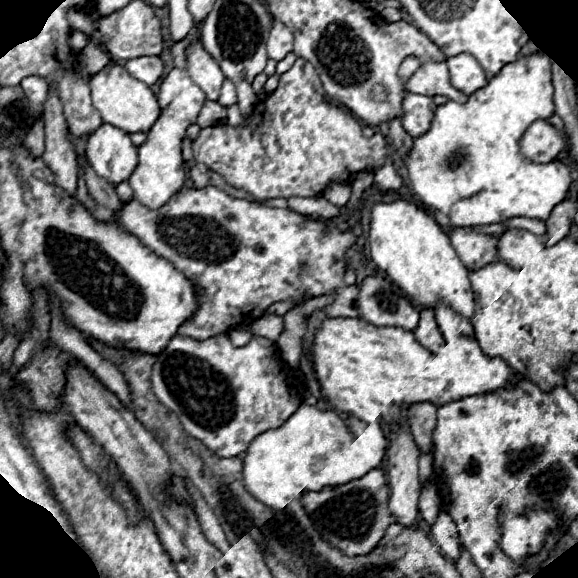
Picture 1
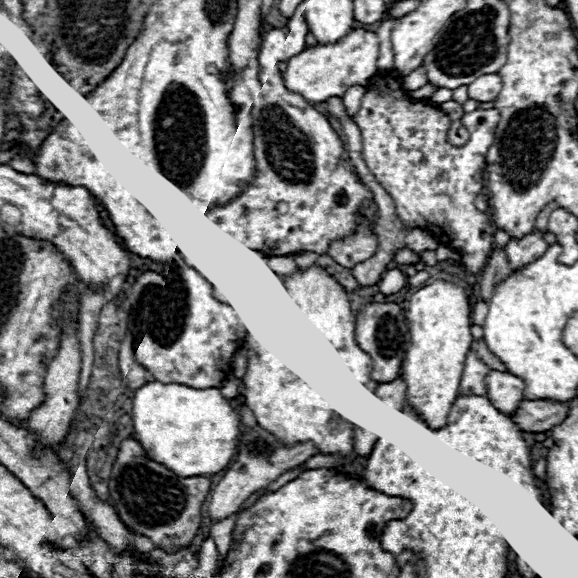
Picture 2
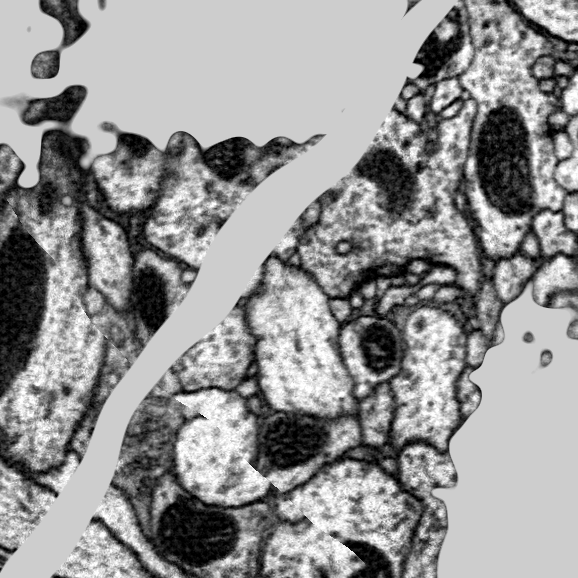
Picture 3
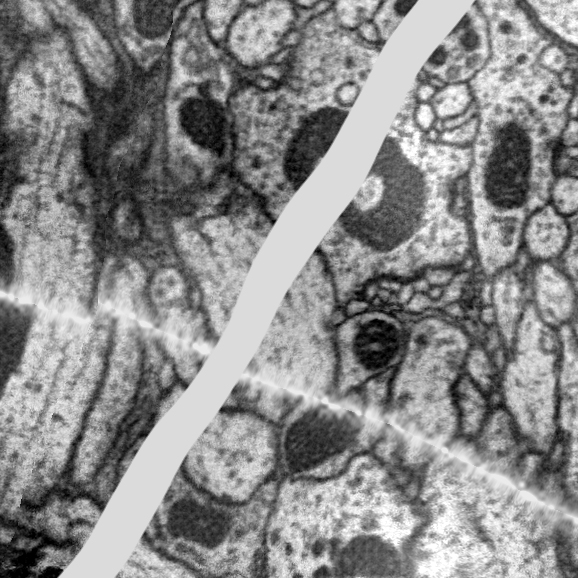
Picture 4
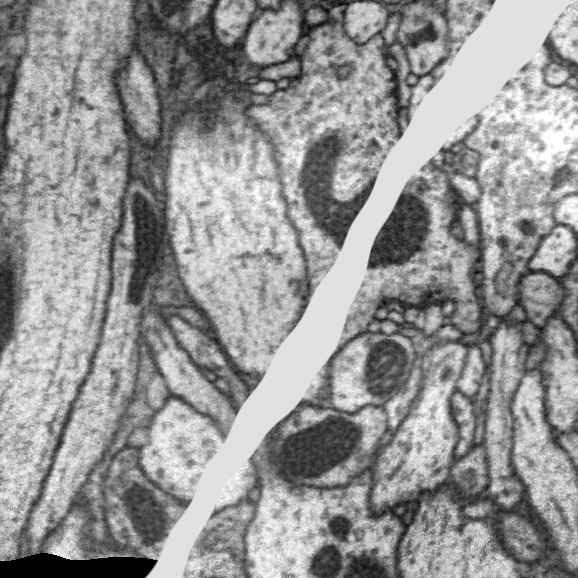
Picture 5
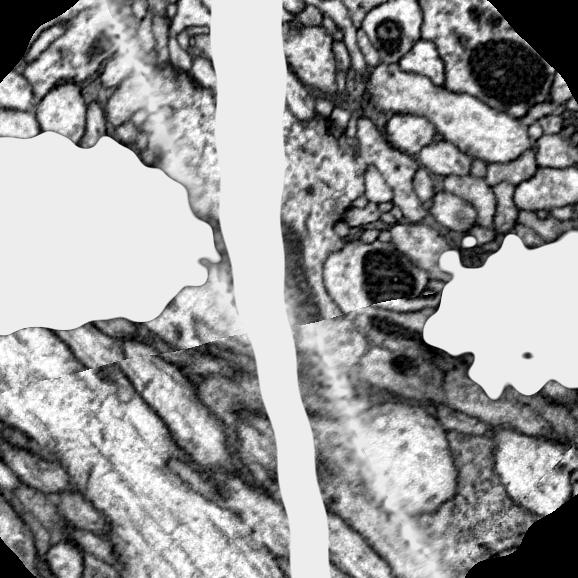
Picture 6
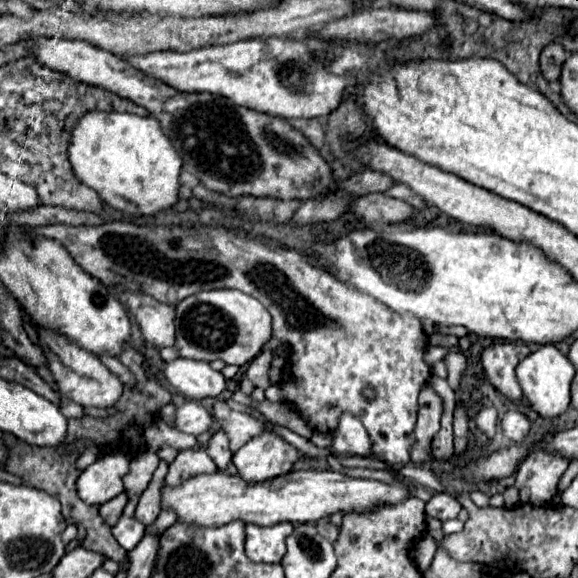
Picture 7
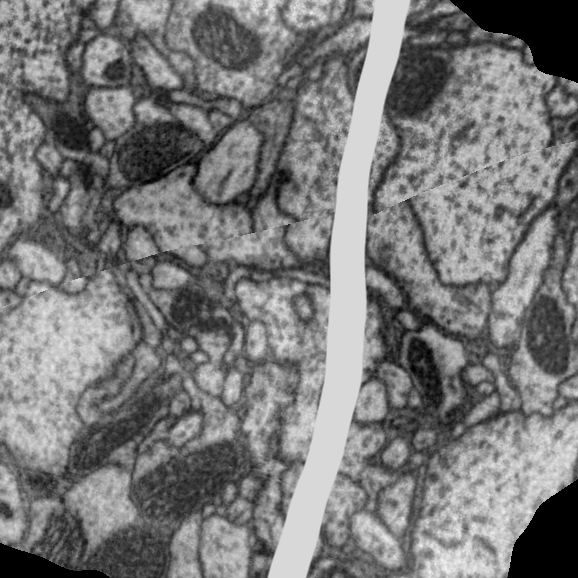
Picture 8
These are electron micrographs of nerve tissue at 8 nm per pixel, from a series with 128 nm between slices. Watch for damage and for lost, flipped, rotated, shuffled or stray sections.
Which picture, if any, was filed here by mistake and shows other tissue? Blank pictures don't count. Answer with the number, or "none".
8

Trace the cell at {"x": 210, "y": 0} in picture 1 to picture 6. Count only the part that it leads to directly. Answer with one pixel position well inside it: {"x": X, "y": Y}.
{"x": 117, "y": 71}

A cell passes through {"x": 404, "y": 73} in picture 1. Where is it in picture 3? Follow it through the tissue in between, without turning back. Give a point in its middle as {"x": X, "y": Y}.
{"x": 531, "y": 246}

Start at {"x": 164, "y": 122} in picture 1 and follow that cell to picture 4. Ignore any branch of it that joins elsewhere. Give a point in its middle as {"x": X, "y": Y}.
{"x": 258, "y": 34}

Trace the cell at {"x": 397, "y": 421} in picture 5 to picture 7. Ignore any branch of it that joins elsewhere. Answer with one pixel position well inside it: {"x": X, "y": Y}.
{"x": 195, "y": 380}

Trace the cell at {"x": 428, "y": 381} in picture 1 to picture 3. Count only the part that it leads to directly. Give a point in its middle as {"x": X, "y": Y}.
{"x": 300, "y": 370}

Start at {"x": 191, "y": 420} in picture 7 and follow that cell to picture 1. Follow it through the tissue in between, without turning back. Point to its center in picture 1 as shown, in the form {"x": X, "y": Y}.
{"x": 523, "y": 250}

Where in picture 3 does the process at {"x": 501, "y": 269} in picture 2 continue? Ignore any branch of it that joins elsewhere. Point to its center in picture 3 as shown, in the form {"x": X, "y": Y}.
{"x": 488, "y": 306}

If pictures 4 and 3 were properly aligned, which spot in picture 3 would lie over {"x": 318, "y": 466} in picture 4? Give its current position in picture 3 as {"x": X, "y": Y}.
{"x": 300, "y": 466}

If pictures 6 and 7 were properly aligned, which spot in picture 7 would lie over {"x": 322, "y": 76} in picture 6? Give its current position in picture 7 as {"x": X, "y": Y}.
{"x": 358, "y": 483}

